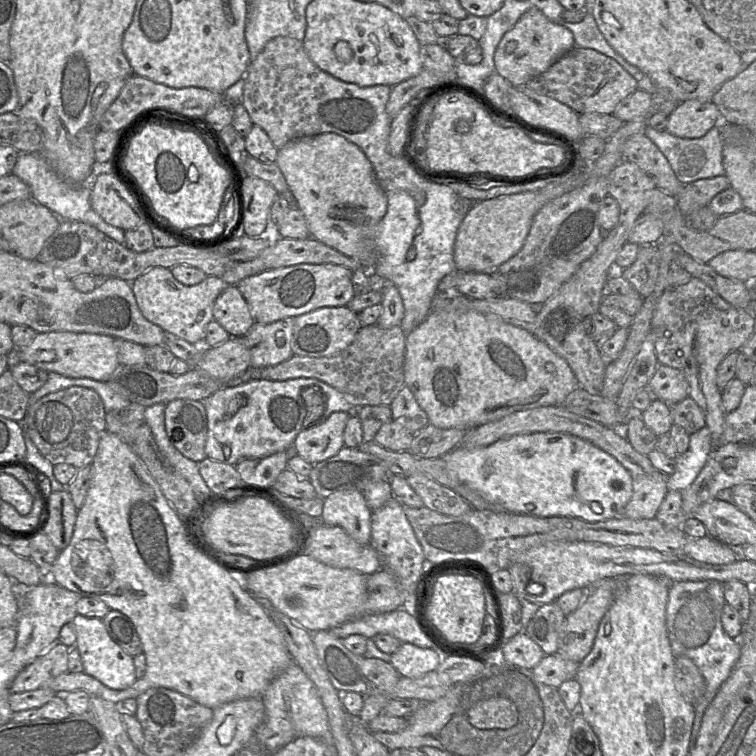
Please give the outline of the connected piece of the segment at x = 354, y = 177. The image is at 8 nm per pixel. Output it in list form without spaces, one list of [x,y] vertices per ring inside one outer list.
[[[323,133],[293,139],[278,150],[276,165],[304,214],[310,237],[358,261],[369,271],[376,264],[375,229],[387,211],[387,195],[379,185],[373,166],[363,151],[344,137]]]

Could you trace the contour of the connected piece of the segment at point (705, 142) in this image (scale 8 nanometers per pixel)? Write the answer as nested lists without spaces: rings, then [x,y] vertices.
[[[721,124],[708,131],[708,133],[697,139],[684,139],[676,137],[666,130],[657,131],[649,125],[645,127],[644,134],[649,138],[665,156],[677,179],[687,185],[697,180],[710,179],[723,176],[723,138]]]

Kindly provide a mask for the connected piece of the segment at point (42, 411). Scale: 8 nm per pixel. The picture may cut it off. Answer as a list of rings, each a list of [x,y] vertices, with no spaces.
[[[71,386],[69,388],[49,393],[32,405],[28,405],[25,419],[22,427],[24,435],[28,435],[41,455],[53,466],[67,463],[77,469],[91,465],[97,452],[99,440],[106,432],[105,409],[99,395],[92,389],[80,386]]]

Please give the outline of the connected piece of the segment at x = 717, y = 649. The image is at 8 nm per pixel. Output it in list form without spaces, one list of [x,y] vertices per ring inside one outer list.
[[[716,580],[672,582],[666,607],[666,626],[675,657],[688,657],[698,667],[706,682],[704,695],[694,704],[695,718],[691,733],[694,745],[703,714],[721,685],[730,676],[741,654],[738,639],[731,638],[722,625],[722,611],[726,604],[723,584]]]

